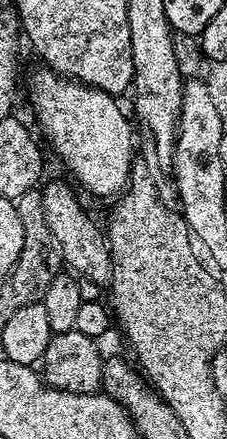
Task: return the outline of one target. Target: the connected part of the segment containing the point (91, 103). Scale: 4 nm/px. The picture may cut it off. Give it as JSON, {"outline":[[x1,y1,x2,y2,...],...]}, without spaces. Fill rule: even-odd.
{"outline":[[38,67,30,77,30,101,51,147,70,168,73,180,98,197,117,198,130,182,135,157,134,133,125,111,114,102,115,94,92,89,77,79,67,79,52,69]]}

